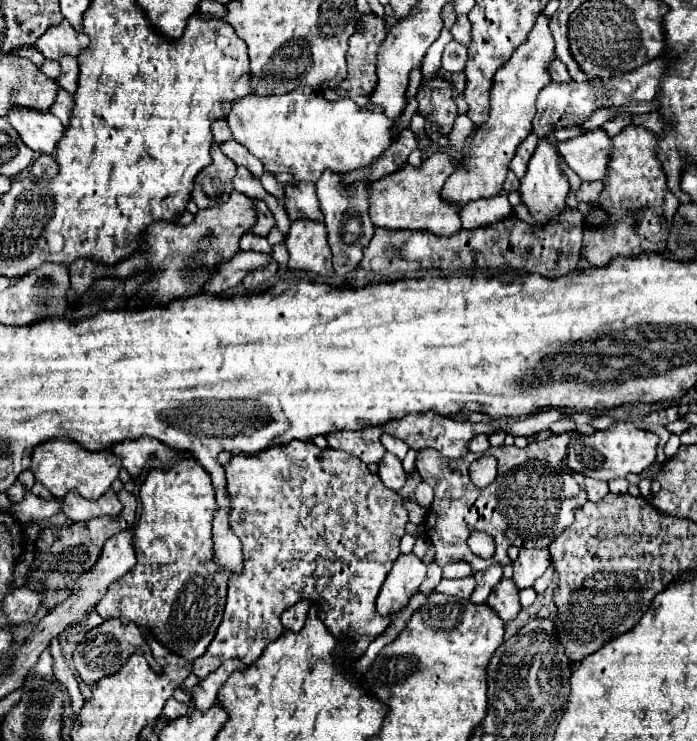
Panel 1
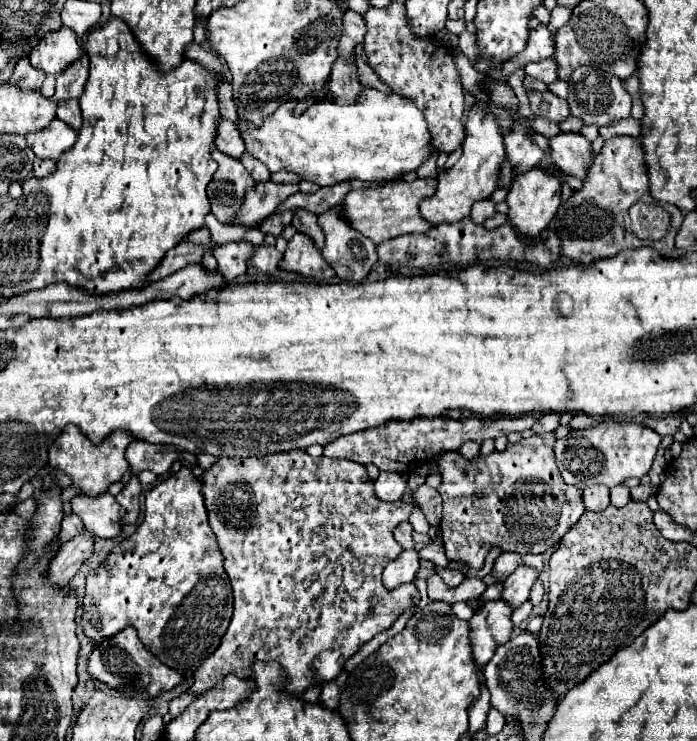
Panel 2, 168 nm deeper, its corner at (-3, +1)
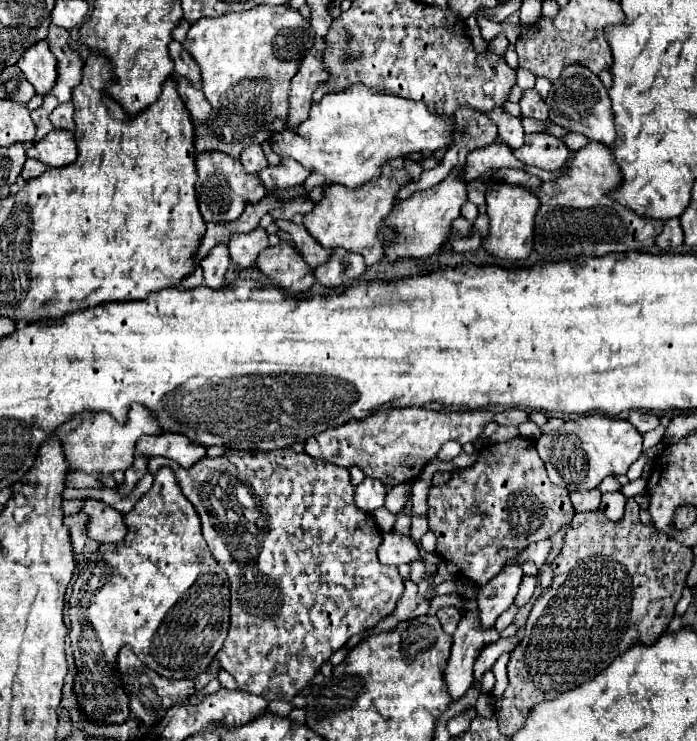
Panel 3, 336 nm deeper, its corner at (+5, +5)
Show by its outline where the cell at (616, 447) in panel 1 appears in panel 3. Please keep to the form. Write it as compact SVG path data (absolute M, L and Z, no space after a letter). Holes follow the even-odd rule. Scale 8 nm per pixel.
M604 414L580 416L578 420L564 422L560 430L542 434L536 440L536 450L546 464L546 472L552 484L574 490L592 490L612 474L626 474L630 464L642 454L642 434L622 418L610 418Z

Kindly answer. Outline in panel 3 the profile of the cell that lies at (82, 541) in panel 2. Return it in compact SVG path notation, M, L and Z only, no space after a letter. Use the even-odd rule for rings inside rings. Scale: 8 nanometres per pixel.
M78 512L66 518L66 524L70 526L70 536L72 536L72 548L76 554L80 554L88 542L86 538L86 524L88 524L88 516Z

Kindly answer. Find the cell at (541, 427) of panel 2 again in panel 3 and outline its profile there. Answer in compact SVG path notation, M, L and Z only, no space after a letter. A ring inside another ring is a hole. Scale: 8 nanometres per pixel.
M502 410L494 414L494 422L504 426L520 426L526 420L528 420L528 414L524 410Z

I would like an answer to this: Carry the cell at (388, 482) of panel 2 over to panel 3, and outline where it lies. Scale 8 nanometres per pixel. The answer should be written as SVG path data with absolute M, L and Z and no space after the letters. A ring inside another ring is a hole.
M364 478L362 484L356 486L354 502L360 510L364 510L366 514L372 514L376 508L384 506L384 496L386 496L386 488L382 486L382 482Z

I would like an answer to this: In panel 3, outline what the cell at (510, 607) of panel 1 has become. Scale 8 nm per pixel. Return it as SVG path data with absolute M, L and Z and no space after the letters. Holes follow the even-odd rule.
M476 610L466 612L462 616L462 620L452 636L452 642L454 642L452 654L444 668L444 682L446 682L452 702L460 700L472 686L472 682L474 682L472 666L474 666L474 660L478 658L480 650L486 644L496 642L498 638L500 638L500 634L494 628L490 628L490 630L480 628L480 618L478 618Z

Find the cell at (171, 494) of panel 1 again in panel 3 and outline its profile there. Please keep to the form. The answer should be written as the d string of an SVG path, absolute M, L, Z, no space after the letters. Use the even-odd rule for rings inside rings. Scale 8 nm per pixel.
M160 468L156 472L152 488L136 502L136 506L128 514L124 514L124 518L126 518L126 526L128 526L126 538L122 542L118 542L116 546L110 546L108 552L102 552L102 546L100 546L94 554L90 554L86 558L86 562L80 566L80 572L78 572L74 586L72 586L72 596L68 600L70 602L70 608L68 608L68 612L70 612L70 640L72 640L74 662L78 668L72 690L78 698L78 710L84 714L84 718L90 722L98 722L98 724L124 724L130 716L130 700L126 698L126 694L114 694L114 686L118 682L114 682L114 678L112 678L112 674L116 674L114 672L116 654L120 652L122 646L128 646L144 664L148 664L150 670L154 670L156 674L160 674L164 678L172 678L172 680L190 678L190 680L194 680L198 674L208 672L214 656L218 654L218 650L224 644L224 638L226 638L228 626L230 626L230 582L228 582L228 576L218 566L218 562L212 558L212 554L210 554L210 550L202 538L202 532L200 532L200 518L198 518L194 506L180 492L180 486L176 484L174 472L170 468Z

